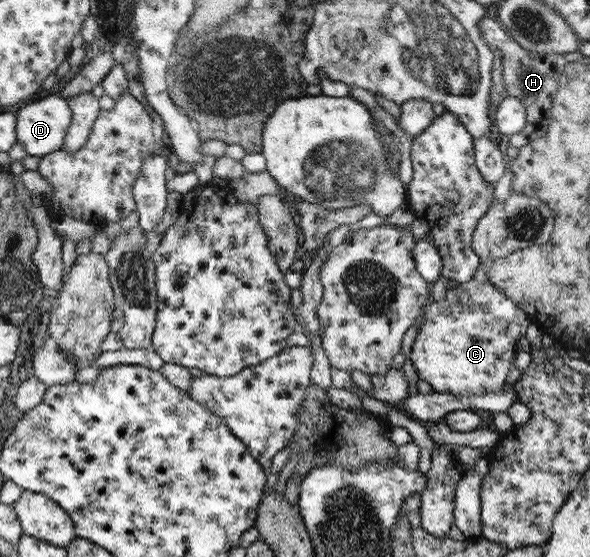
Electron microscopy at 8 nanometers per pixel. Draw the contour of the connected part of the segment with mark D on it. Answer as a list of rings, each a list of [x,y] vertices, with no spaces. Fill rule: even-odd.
[[[62,94],[44,96],[18,110],[19,142],[32,156],[45,157],[65,148],[67,136],[73,123],[74,113],[69,99]]]

